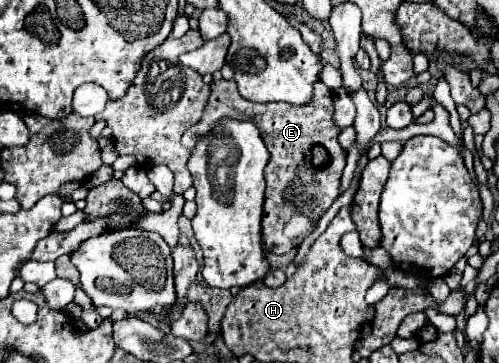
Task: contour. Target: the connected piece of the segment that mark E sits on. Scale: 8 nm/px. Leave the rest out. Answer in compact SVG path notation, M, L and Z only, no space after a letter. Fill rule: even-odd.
M218 80L212 82L212 94L208 98L206 110L202 120L184 132L182 144L186 148L194 148L200 136L206 136L214 124L222 118L234 120L248 120L260 130L262 140L270 152L270 162L266 166L266 198L264 198L264 218L262 218L262 232L264 244L274 254L286 254L302 244L302 240L314 232L322 214L330 208L330 204L340 196L340 178L346 166L346 152L338 144L340 128L334 124L334 106L332 106L334 92L318 82L314 86L314 100L306 106L290 106L288 102L274 102L274 104L254 104L246 102L234 82ZM314 146L324 146L330 154L330 166L318 170L310 166L310 150Z

